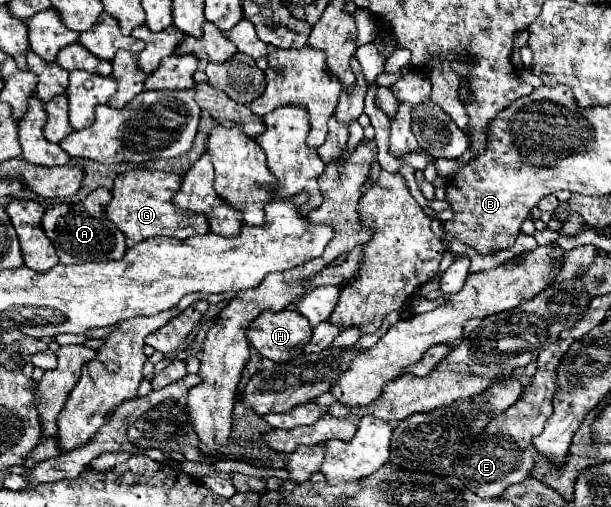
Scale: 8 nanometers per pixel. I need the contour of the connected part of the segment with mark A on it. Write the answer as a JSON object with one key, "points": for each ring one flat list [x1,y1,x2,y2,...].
{"points":[[96,188,84,200,76,204,58,202,44,212,42,228,46,230,48,238,52,240,56,254,62,264,80,264,80,262,108,262,120,260,126,252,126,238,116,228,114,222,106,216,106,204,110,202,112,194,106,188]]}

